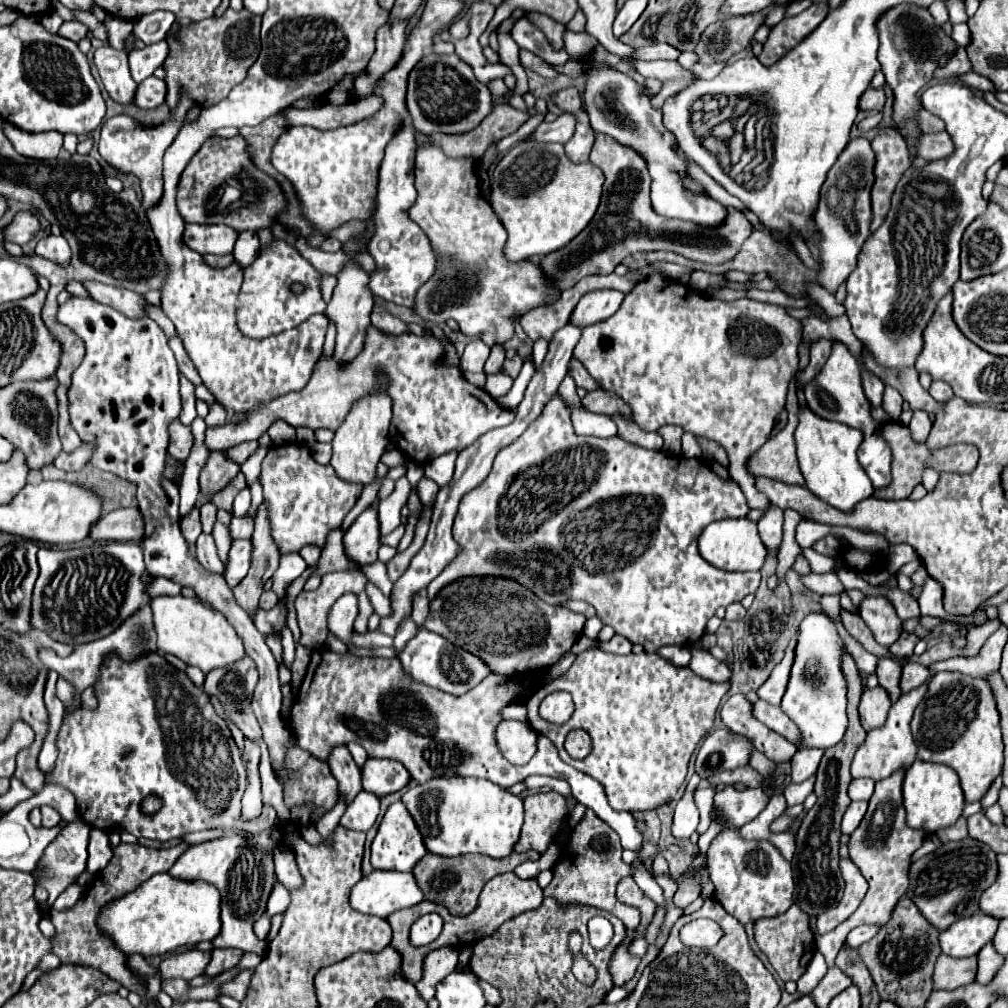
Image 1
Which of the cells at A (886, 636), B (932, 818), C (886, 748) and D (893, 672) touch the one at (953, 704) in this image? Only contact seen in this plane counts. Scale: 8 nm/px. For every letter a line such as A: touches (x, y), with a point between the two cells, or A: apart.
A: apart
B: touches (950, 768)
C: touches (909, 724)
D: apart

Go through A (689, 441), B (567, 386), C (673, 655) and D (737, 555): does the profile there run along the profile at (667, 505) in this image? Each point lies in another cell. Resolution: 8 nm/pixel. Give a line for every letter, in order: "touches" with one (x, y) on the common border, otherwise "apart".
A: touches (690, 459)
B: touches (565, 400)
C: touches (673, 645)
D: touches (710, 562)

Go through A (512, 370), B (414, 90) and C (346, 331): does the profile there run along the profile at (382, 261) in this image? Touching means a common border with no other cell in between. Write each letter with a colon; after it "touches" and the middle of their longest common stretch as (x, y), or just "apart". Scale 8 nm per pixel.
A: apart
B: touches (412, 126)
C: touches (368, 286)

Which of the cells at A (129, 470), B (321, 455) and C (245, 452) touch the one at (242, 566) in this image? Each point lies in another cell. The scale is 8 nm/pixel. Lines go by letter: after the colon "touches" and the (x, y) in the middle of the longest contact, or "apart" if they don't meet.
A: touches (226, 582)
B: apart
C: apart

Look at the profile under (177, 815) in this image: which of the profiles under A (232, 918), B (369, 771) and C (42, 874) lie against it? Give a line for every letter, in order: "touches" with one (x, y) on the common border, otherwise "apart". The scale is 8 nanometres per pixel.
A: touches (260, 830)
B: apart
C: touches (85, 822)

